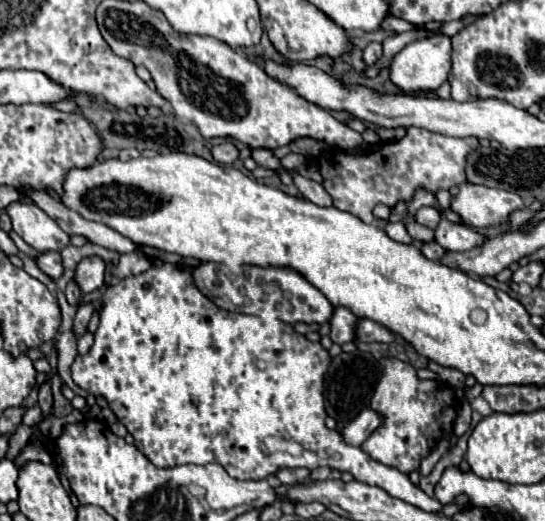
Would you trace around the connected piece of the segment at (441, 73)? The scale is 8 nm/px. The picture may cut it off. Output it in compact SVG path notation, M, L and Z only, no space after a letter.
M431 34L419 42L407 44L391 62L391 82L405 92L413 90L437 90L451 70L451 36Z

